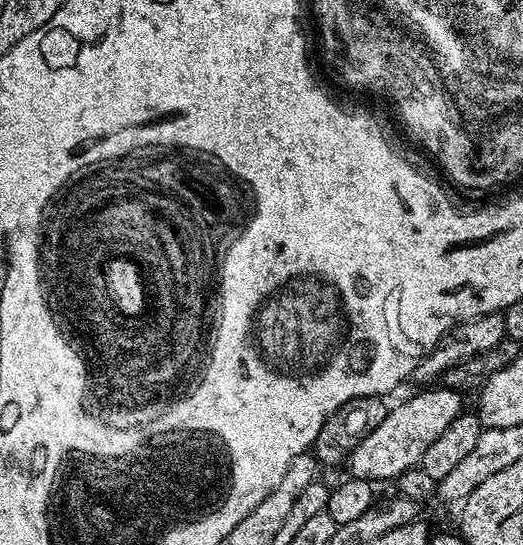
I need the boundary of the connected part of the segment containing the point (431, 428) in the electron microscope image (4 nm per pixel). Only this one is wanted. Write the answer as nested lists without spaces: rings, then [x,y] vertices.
[[[443,385],[433,386],[431,389],[420,389],[417,395],[409,397],[405,403],[393,406],[388,416],[354,449],[346,464],[347,474],[353,479],[390,479],[396,481],[407,470],[415,468],[420,462],[422,453],[442,437],[446,425],[454,421],[454,417],[462,414],[460,407],[461,392],[452,391]]]

